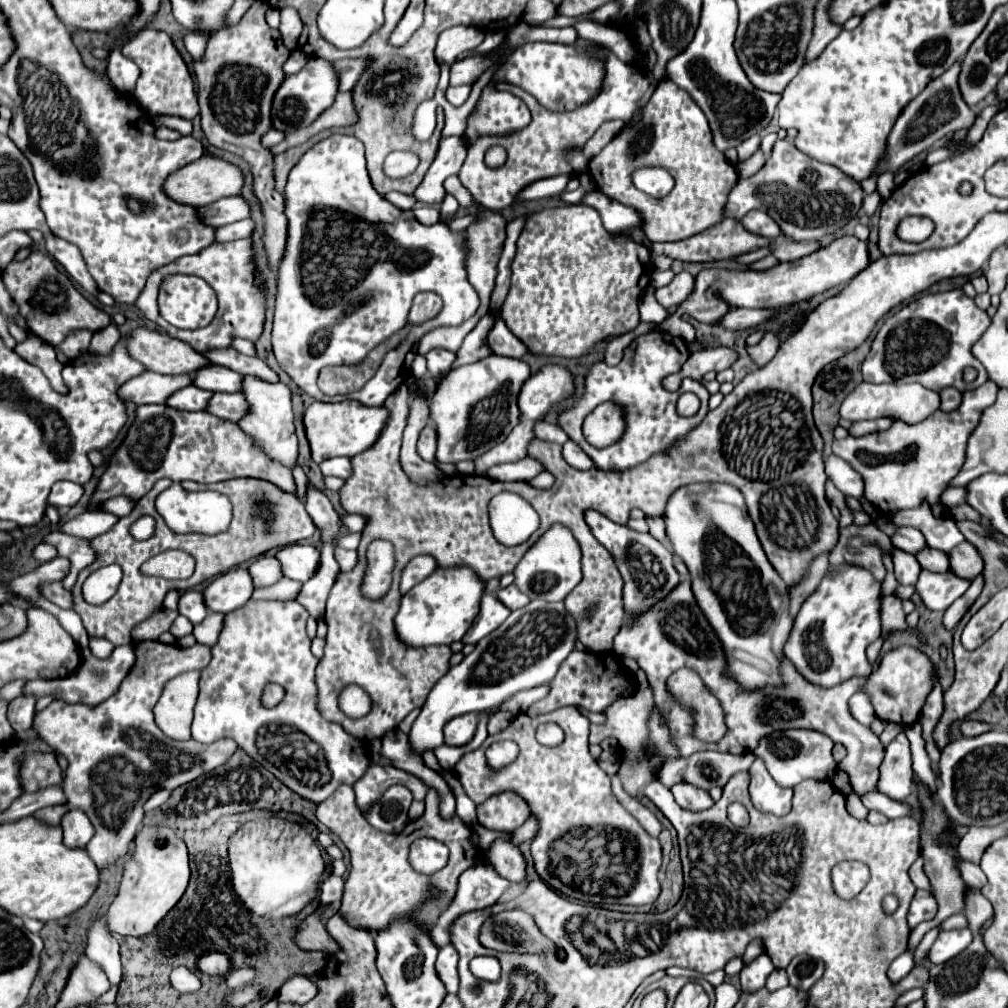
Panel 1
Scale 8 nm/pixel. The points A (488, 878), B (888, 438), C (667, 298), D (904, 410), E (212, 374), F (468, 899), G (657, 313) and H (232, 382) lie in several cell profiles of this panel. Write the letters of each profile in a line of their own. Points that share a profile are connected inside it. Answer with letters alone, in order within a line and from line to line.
A F
B
C
D
E H
G

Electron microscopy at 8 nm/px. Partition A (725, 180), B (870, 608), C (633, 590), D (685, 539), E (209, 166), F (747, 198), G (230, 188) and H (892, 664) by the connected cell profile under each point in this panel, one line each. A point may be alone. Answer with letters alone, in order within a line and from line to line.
A
B
C
D
E G
F
H

